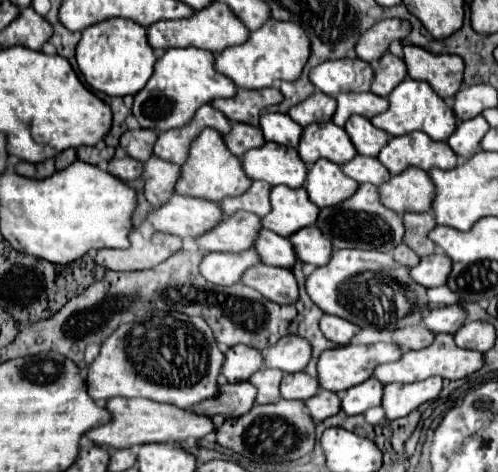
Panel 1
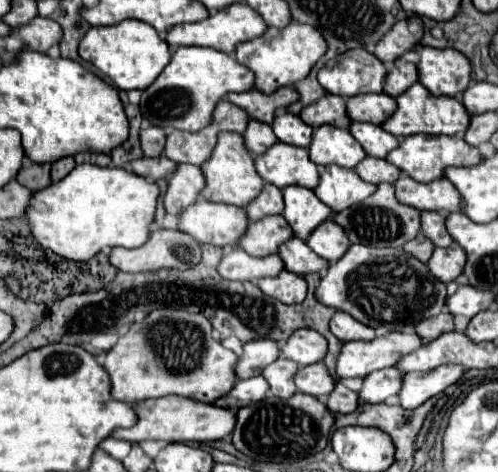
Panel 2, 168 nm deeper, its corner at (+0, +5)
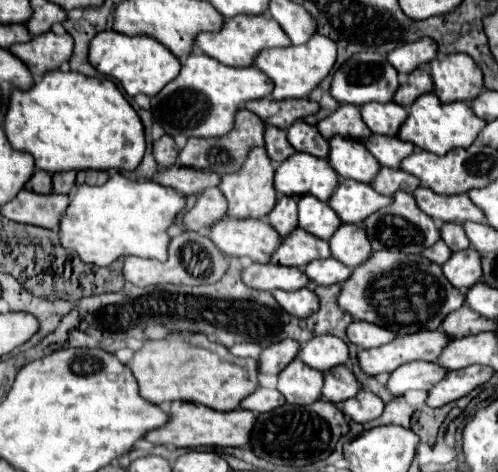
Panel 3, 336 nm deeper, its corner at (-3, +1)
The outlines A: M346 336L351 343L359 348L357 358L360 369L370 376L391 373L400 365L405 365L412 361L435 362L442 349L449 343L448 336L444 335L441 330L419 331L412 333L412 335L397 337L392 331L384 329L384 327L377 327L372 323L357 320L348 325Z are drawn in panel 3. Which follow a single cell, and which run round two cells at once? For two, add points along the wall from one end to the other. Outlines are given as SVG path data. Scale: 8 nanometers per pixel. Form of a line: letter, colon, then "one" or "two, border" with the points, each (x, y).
A: two, border (395, 337), (379, 346), (359, 350)

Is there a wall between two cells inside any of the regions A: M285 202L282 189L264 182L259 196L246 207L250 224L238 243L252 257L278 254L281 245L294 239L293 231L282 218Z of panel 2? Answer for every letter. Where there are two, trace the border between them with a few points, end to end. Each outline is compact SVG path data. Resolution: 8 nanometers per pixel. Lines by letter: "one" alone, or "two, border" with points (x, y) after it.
A: two, border (281, 215), (267, 215), (250, 222)

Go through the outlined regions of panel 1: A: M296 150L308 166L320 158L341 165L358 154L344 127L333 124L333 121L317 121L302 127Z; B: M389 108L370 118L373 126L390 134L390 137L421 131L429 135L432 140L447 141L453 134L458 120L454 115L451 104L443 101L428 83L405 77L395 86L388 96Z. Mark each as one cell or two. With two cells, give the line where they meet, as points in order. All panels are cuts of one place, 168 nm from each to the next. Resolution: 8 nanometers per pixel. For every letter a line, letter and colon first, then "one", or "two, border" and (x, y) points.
A: one
B: one

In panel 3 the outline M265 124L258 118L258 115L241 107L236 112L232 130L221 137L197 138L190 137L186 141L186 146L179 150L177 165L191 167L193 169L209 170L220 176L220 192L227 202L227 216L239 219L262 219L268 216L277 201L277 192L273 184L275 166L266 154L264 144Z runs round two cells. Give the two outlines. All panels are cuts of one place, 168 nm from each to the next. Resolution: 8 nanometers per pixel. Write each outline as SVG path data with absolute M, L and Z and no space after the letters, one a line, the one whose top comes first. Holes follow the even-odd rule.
M241 107L236 112L232 130L221 137L197 138L190 137L186 146L179 150L177 165L191 167L193 169L209 170L217 175L235 173L243 166L248 153L253 147L264 146L265 124L258 118L258 115Z
M263 146L250 150L239 171L220 176L220 192L227 202L227 216L239 219L262 219L268 216L277 201L277 192L273 184L275 166L266 154Z

